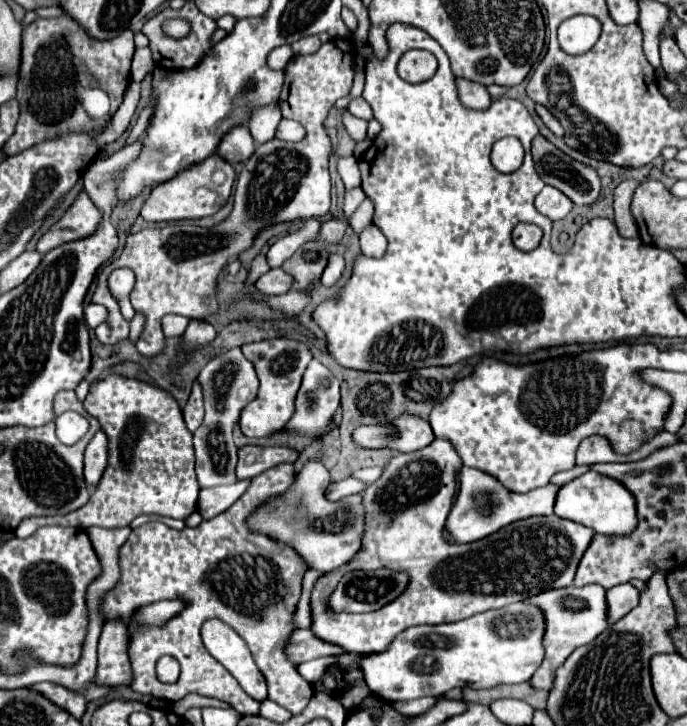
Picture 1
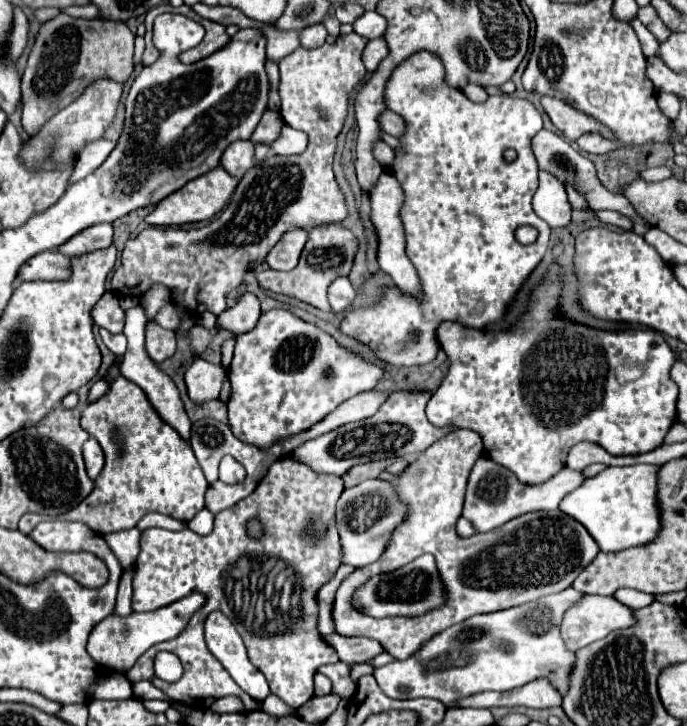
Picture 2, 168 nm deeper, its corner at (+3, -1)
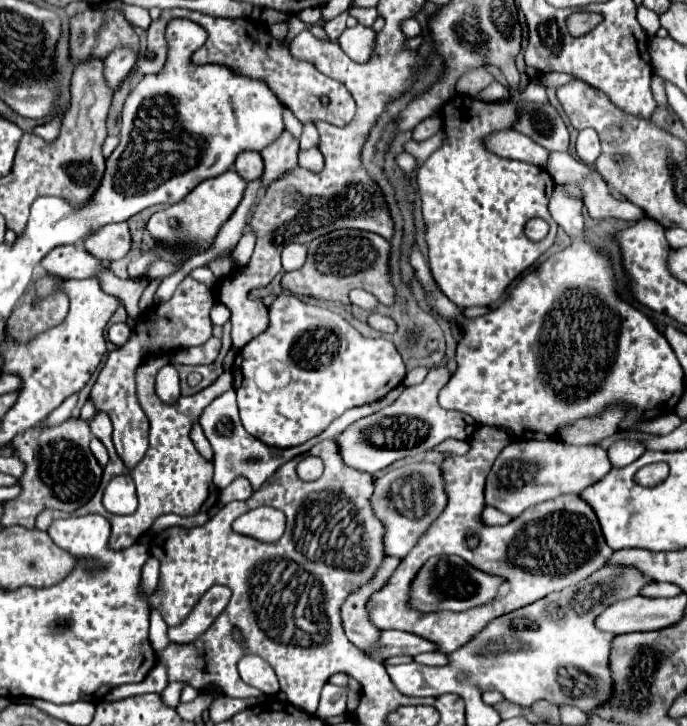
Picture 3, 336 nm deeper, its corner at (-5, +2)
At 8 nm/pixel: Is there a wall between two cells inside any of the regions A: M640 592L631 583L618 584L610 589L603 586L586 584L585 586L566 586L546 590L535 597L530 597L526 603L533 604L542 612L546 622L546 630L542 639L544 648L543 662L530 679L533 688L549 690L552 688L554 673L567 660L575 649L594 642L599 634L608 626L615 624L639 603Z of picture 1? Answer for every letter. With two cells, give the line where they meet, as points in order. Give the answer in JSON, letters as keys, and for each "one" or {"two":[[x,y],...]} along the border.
{"A":{"two":[[606,589],[606,620],[610,624]]}}

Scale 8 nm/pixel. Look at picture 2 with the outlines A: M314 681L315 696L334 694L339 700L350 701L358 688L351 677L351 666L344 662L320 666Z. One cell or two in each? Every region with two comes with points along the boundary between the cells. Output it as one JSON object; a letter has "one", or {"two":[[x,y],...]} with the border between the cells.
{"A":{"two":[[318,672],[321,672],[331,682],[331,693]]}}

